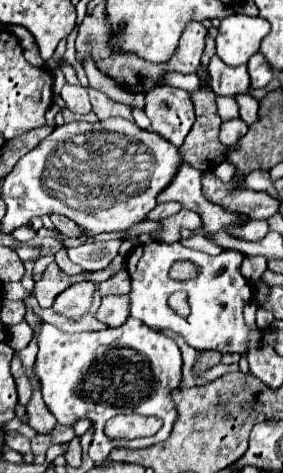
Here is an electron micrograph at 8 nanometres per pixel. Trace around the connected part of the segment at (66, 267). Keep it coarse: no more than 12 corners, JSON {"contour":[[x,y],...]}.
{"contour":[[65,247],[55,253],[57,263],[65,273],[75,275],[83,271],[81,265],[67,257]]}

